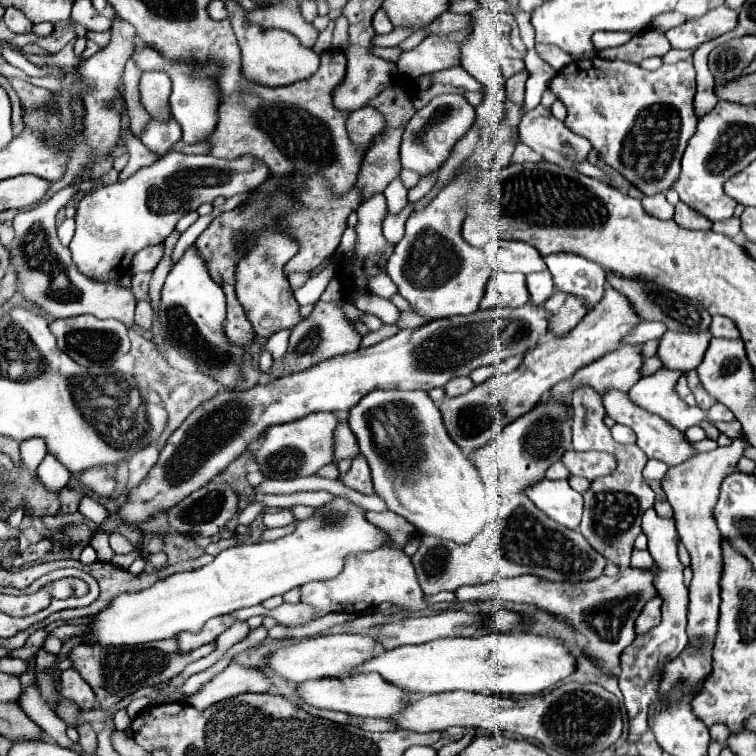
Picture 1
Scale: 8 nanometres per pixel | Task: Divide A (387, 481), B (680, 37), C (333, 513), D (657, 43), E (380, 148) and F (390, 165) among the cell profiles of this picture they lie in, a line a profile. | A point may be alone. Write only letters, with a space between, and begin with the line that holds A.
A
B
C
D
E F

